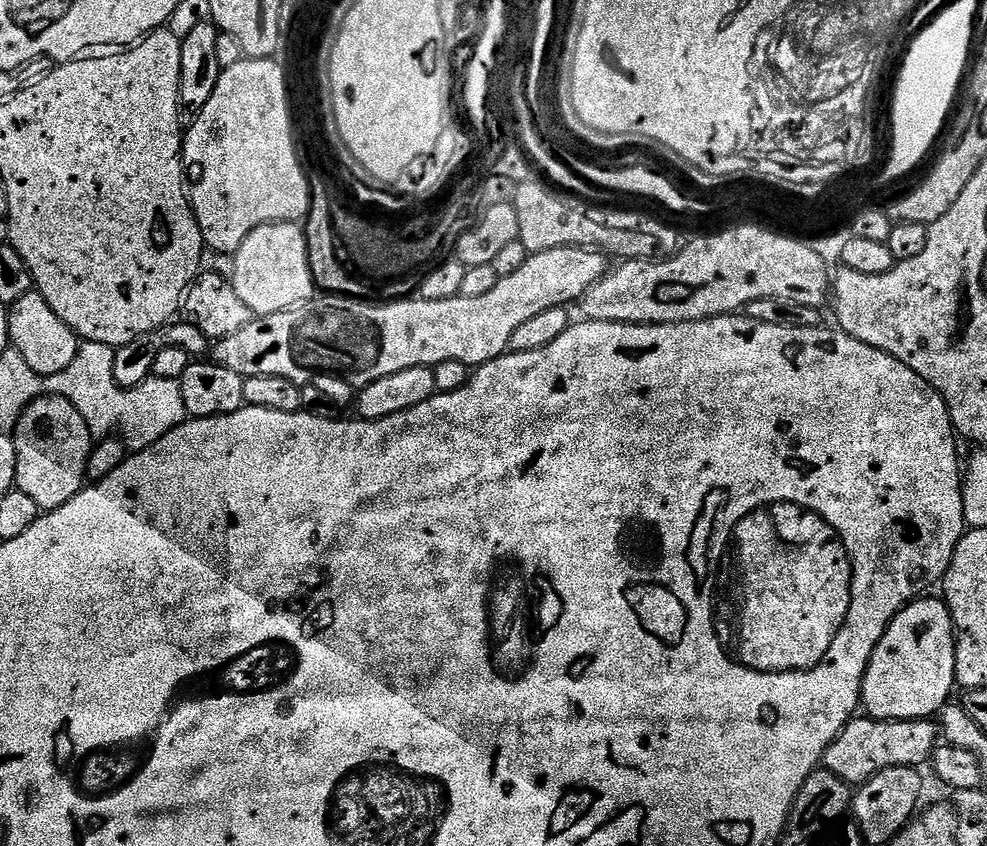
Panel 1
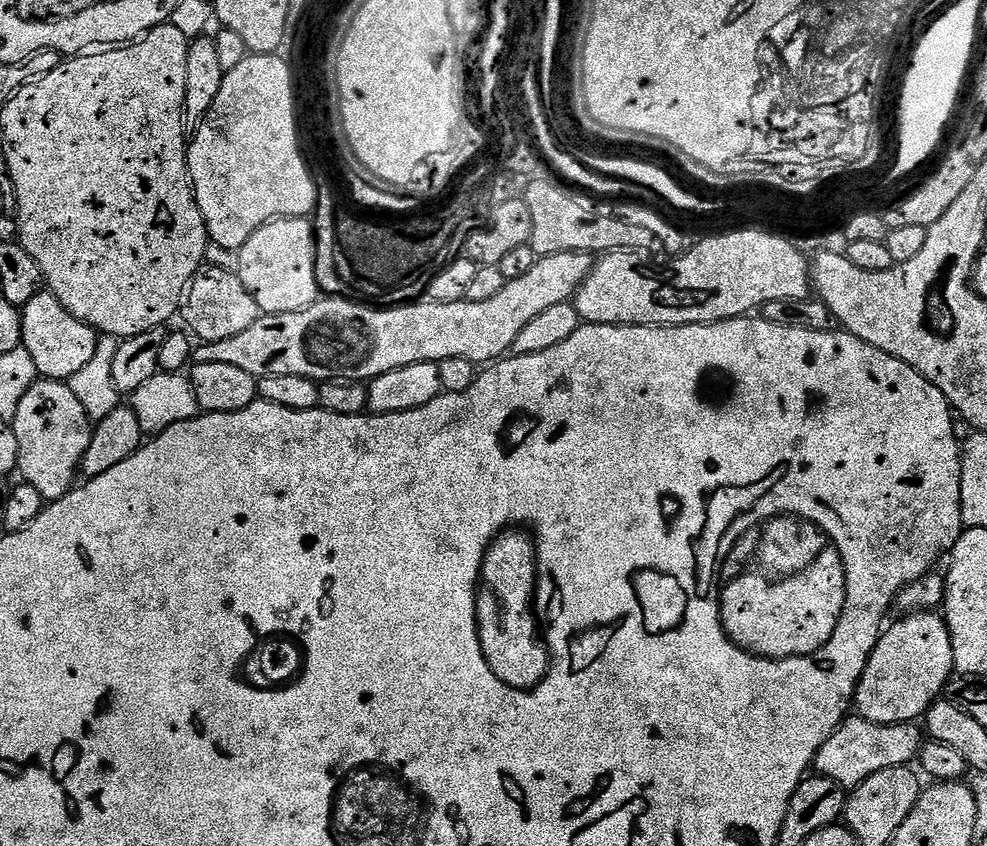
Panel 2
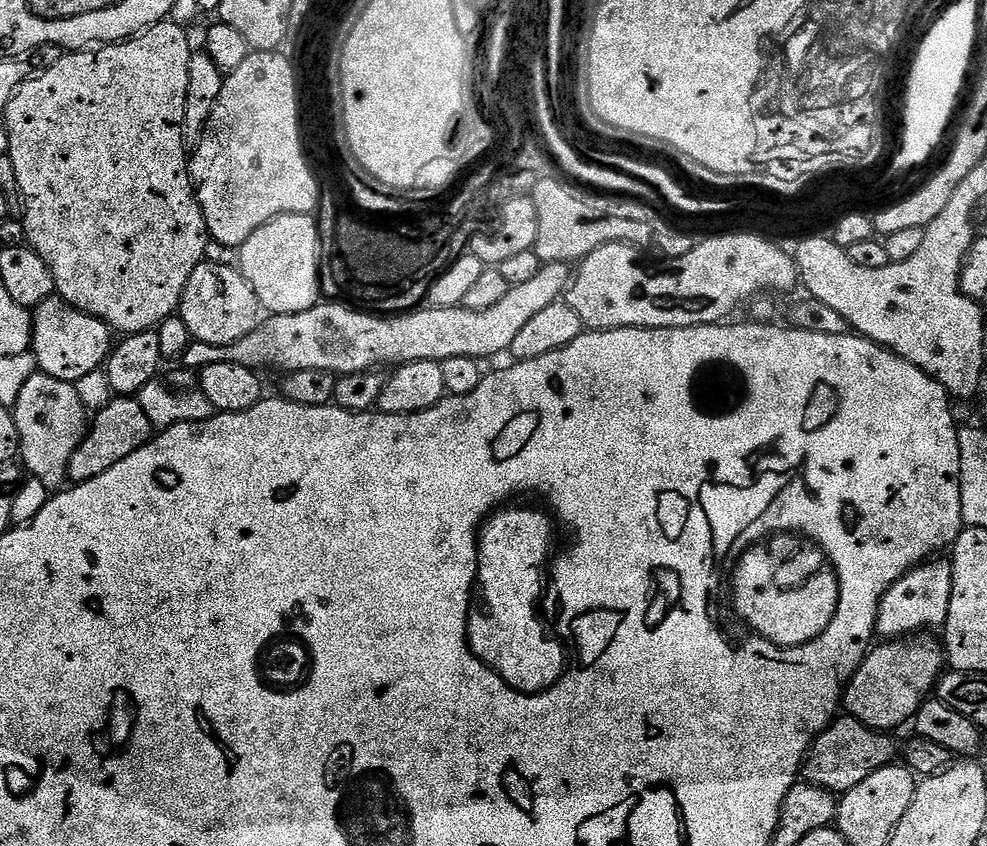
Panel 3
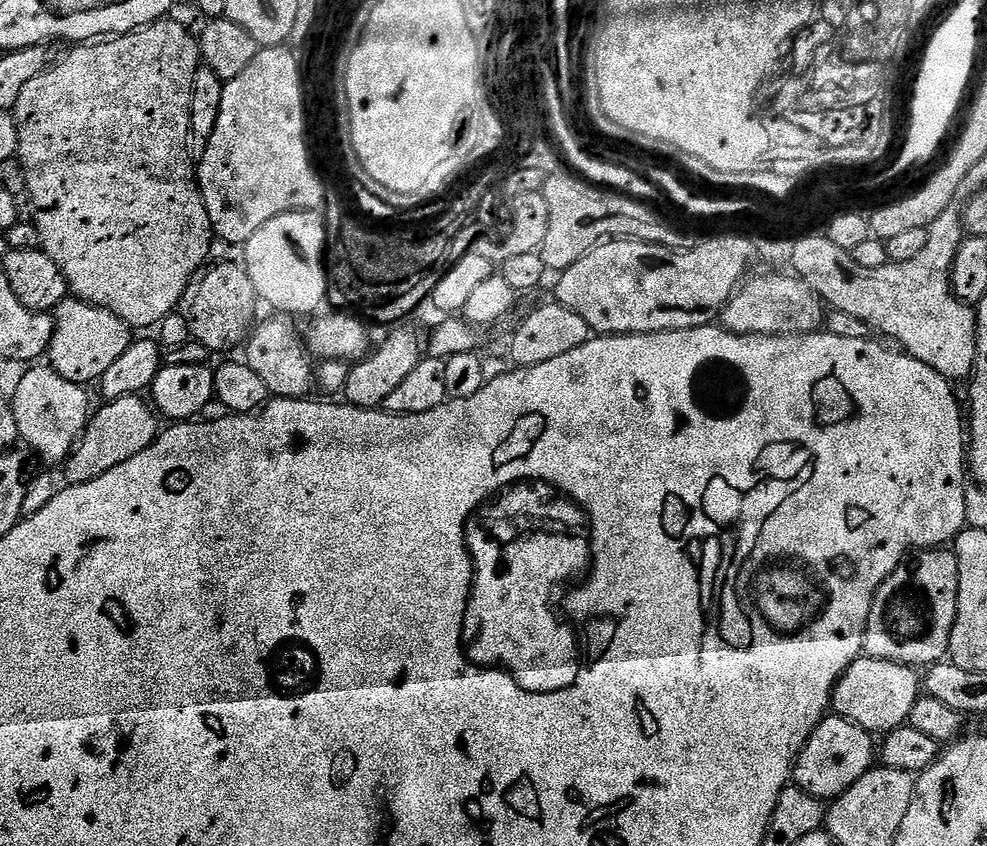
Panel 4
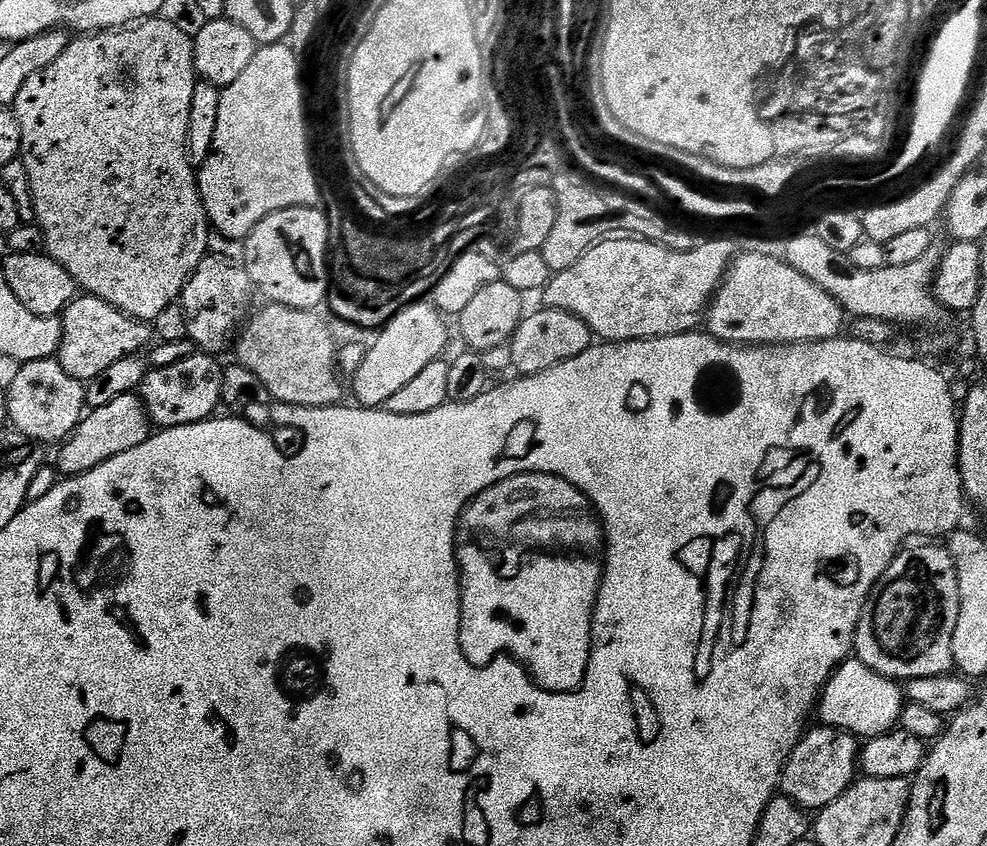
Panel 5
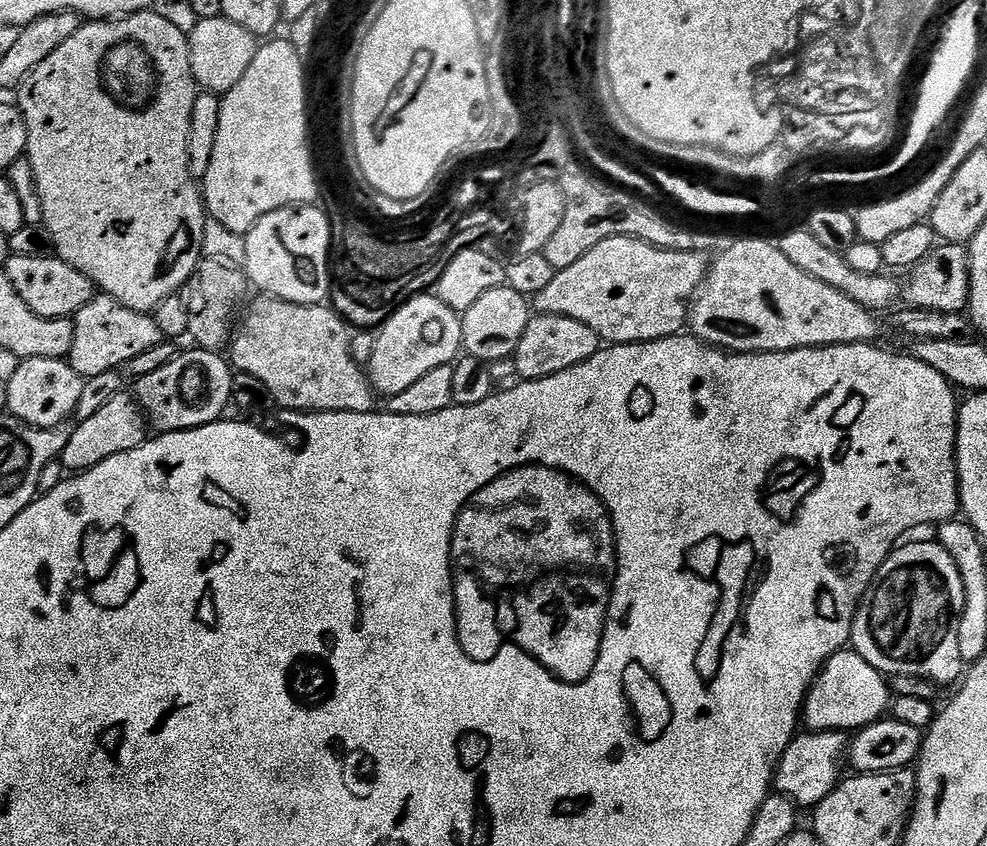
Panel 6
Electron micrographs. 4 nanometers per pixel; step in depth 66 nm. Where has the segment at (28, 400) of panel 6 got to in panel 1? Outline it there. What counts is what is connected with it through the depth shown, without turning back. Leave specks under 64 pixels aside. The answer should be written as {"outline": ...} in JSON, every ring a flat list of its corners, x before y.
{"outline":[[45,394,30,402,15,426,14,439,18,454,16,487,30,494,41,510,52,512,58,506,66,506,85,487,94,438,72,400]]}

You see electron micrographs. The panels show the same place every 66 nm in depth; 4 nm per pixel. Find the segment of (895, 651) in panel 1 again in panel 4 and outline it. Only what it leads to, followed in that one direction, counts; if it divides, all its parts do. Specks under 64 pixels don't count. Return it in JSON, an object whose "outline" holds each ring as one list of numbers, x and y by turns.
{"outline":[[861,655,836,681,831,711,853,720,867,732,887,734,907,721,910,710,922,695,922,676,916,672,919,671,915,667,898,664,895,660,875,660,873,656]]}

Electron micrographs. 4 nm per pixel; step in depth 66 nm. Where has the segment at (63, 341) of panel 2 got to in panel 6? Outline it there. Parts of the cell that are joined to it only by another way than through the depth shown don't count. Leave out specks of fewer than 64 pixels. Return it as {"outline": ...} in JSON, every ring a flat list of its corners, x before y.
{"outline":[[97,294,89,304,76,312,72,330,72,348,66,359,72,369,85,378,123,369,123,364,146,355,151,348,158,347,166,340,162,330,158,330,155,315,130,310,103,294]]}

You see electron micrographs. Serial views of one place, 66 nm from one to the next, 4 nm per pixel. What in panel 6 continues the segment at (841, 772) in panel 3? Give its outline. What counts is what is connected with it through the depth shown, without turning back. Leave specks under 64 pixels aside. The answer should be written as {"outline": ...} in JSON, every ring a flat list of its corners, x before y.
{"outline":[[805,731,792,737,774,773,774,788,801,809,815,809,836,789,842,779,840,763,846,760,846,736,842,732]]}

